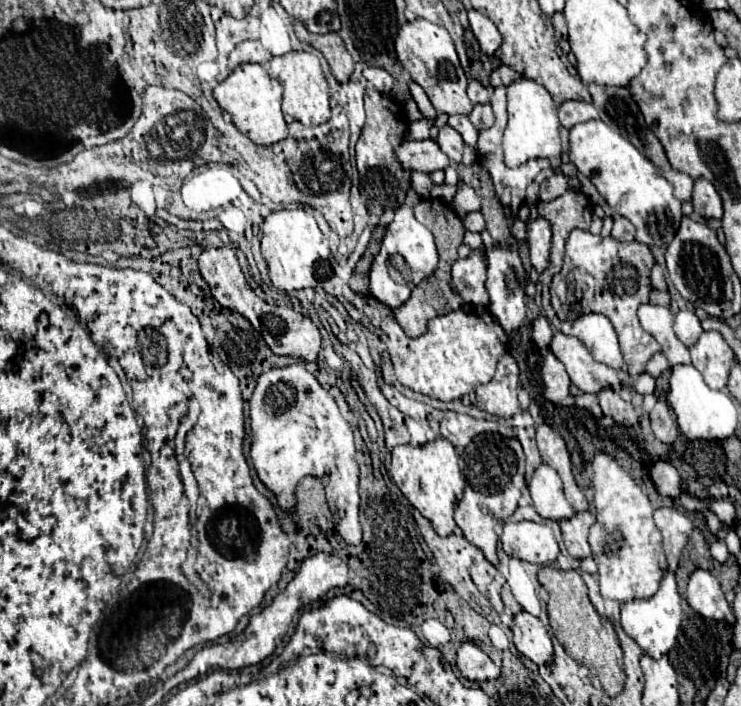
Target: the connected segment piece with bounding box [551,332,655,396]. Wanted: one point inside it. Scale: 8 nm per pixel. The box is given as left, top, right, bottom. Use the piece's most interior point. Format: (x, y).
(589, 376)

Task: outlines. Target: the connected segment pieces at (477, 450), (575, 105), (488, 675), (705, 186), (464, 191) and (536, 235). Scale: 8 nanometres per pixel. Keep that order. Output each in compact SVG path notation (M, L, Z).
M481 434L477 436L459 456L459 466L465 474L467 486L465 496L457 504L455 522L461 528L463 536L481 552L485 558L497 566L497 542L499 536L495 534L495 524L505 522L517 508L517 500L521 496L521 486L525 482L525 456L521 444L515 438L505 438L501 434Z
M563 102L563 106L559 108L559 120L567 130L571 126L575 126L579 122L587 122L591 118L599 118L599 116L597 116L595 106L587 104L587 102Z
M465 642L457 650L457 668L463 678L471 682L485 682L495 680L499 676L499 668L493 664L493 660L477 648L473 642Z
M705 178L695 180L693 208L695 208L695 214L699 214L701 218L721 218L723 216L721 196L715 190L715 186Z
M463 184L461 190L457 192L457 196L453 198L453 208L455 208L457 214L463 218L467 212L481 208L481 198L475 194L475 190L473 190L471 186Z
M537 218L527 224L527 244L531 252L531 264L537 272L543 272L549 266L549 240L551 226L545 218Z

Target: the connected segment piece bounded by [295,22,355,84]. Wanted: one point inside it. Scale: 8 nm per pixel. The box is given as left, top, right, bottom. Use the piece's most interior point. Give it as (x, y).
(331, 46)

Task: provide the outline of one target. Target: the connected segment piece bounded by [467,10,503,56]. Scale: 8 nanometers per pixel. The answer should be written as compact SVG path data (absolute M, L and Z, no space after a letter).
M469 10L467 14L469 14L471 30L473 30L475 38L477 38L479 44L481 44L481 50L483 50L487 56L493 56L493 54L499 50L499 46L503 44L503 38L501 38L497 26L495 26L485 14L481 14L481 12L477 12L477 10Z

